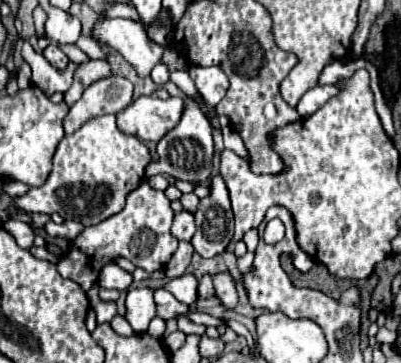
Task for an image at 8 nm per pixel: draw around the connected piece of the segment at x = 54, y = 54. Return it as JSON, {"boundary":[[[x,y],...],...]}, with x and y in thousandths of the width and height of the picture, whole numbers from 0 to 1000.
{"boundary":[[[122,124],[122,129],[107,140],[107,157],[112,157],[132,185],[142,185],[142,196],[152,196],[152,185],[162,185],[162,174],[172,174],[167,152],[162,152],[152,135],[142,135],[137,124]]]}

